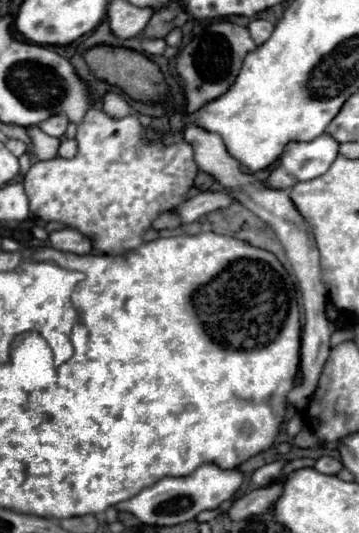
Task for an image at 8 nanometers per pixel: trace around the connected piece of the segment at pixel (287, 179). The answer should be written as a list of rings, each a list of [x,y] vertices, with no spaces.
[[[321,134],[313,142],[293,142],[279,160],[279,168],[271,172],[267,184],[273,188],[291,188],[297,182],[317,178],[329,170],[339,154],[339,142],[329,134]]]

